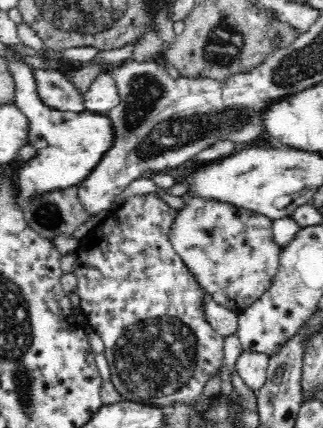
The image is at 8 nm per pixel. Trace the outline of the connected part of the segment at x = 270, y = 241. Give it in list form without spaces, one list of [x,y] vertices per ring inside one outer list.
[[[188,196],[184,201],[185,206],[177,211],[169,227],[169,240],[209,296],[239,314],[270,287],[277,272],[281,245],[273,235],[273,219],[220,199]]]

